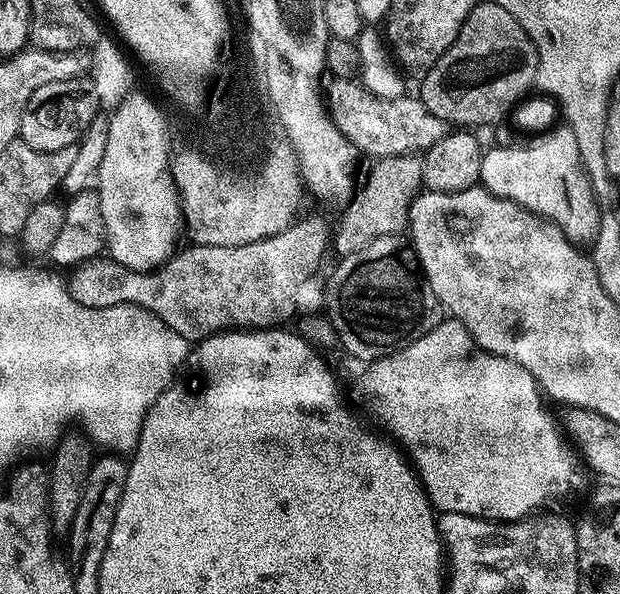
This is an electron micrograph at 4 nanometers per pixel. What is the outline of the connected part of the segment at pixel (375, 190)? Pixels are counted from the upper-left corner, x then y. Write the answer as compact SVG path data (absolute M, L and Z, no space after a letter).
M401 154L377 159L373 165L366 184L363 188L361 185L357 196L345 207L342 227L338 234L336 230L333 235L332 246L339 250L339 255L350 254L363 245L362 226L367 226L373 232L402 232L407 229L410 203L414 201L422 181L419 163L411 155Z

